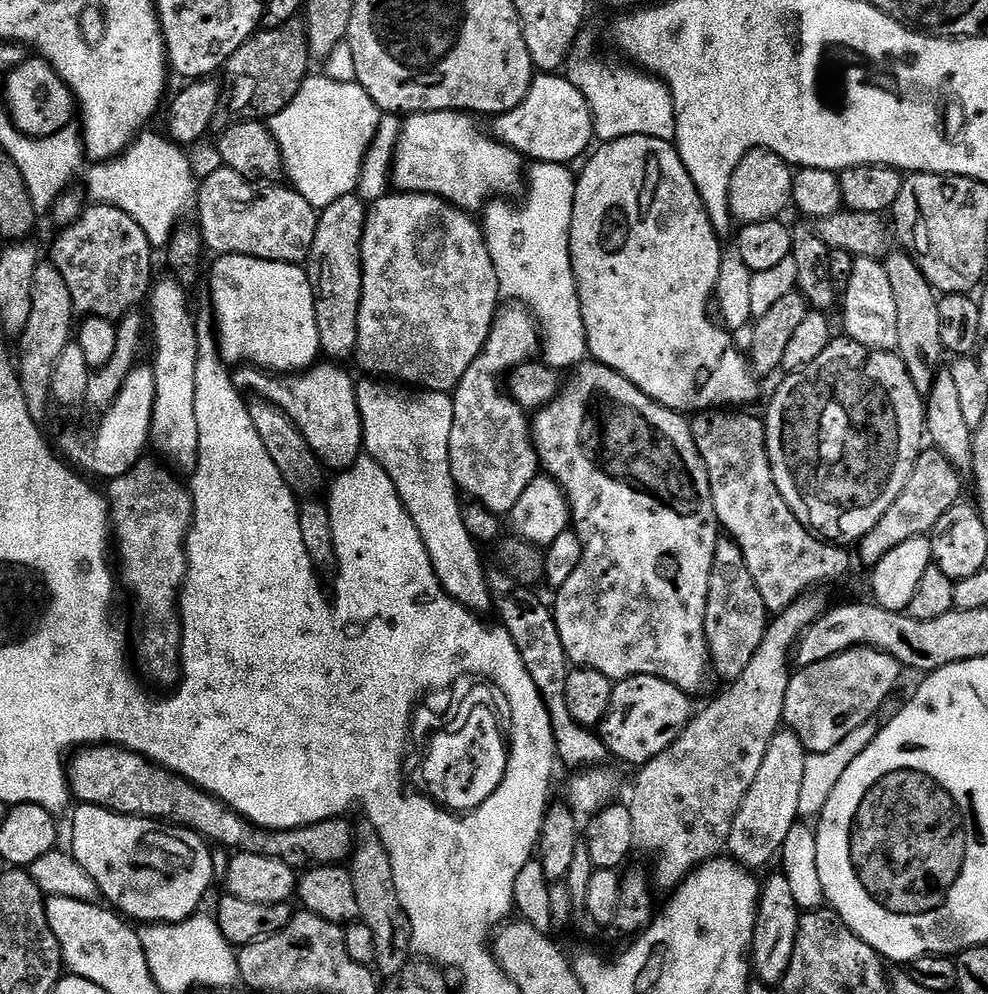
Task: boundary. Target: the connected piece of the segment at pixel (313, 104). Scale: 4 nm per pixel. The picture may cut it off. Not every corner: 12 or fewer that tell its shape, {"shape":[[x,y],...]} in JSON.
{"shape":[[312,74],[270,131],[310,206],[355,193],[380,107]]}

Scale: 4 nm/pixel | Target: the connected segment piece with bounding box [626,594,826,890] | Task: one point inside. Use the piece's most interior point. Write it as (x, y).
(683, 802)

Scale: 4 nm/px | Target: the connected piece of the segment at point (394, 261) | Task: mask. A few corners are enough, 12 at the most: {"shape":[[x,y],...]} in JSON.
{"shape":[[369,207],[355,363],[451,393],[502,300],[477,217]]}

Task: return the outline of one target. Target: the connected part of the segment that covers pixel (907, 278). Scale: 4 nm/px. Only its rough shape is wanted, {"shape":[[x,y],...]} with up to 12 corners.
{"shape":[[907,252],[882,260],[898,346],[927,394],[945,355],[938,293]]}

